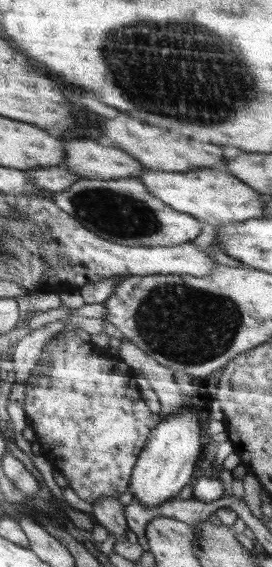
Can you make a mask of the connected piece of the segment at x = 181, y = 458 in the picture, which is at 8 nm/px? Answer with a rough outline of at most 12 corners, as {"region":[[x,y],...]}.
{"region":[[190,405],[165,415],[133,470],[153,508],[194,473],[202,427]]}

